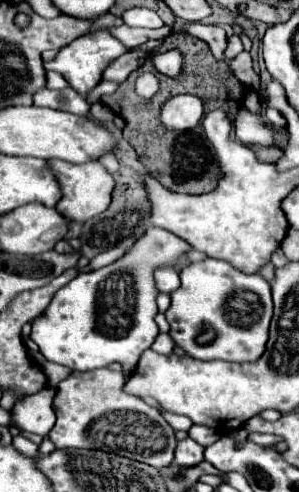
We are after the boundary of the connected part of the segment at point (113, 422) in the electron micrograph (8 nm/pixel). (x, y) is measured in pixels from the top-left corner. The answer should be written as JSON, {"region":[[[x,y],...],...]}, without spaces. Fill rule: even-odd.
{"region":[[[108,368],[92,372],[72,372],[56,386],[54,412],[56,424],[50,430],[50,440],[56,448],[84,448],[102,450],[126,456],[136,462],[144,462],[156,468],[164,468],[174,458],[176,436],[172,426],[164,416],[122,390],[122,372],[112,372]]]}

